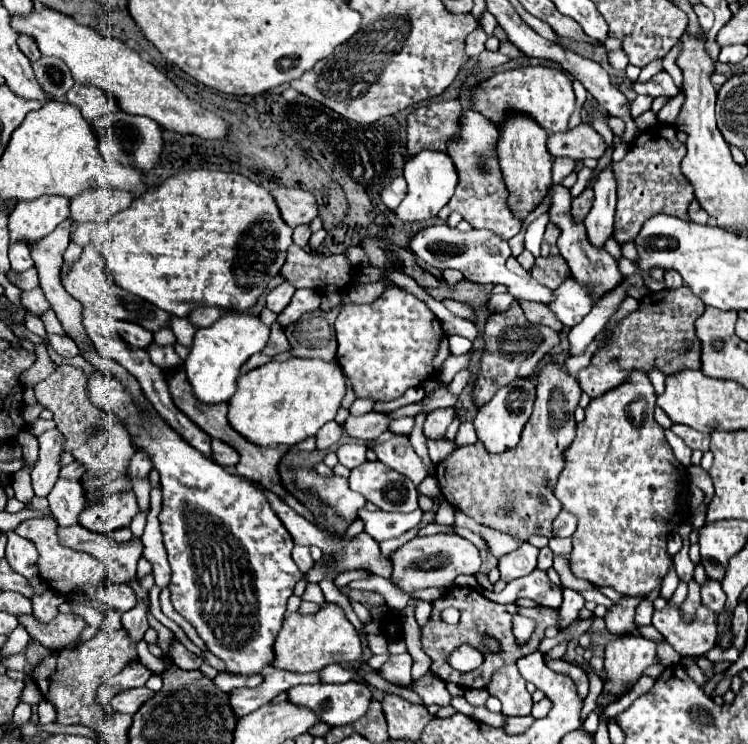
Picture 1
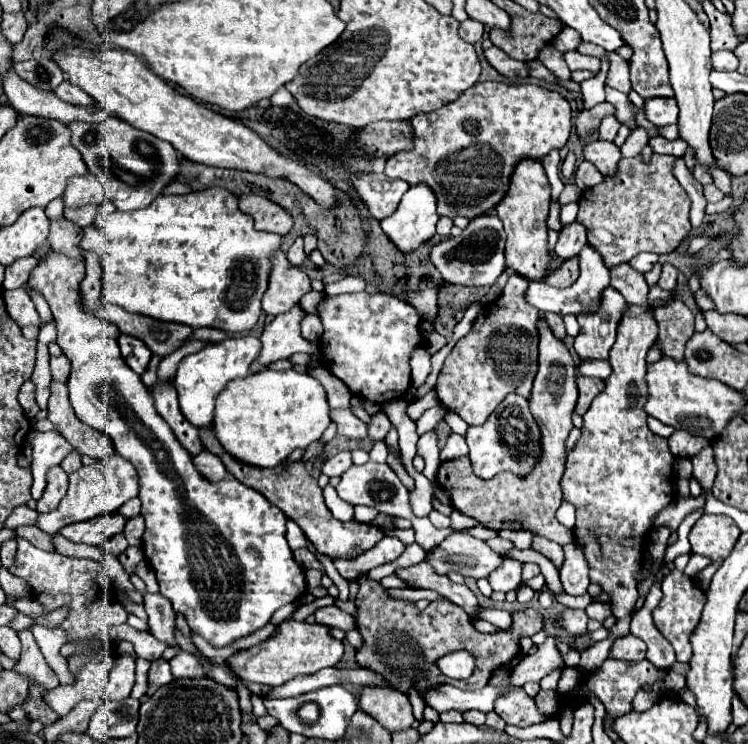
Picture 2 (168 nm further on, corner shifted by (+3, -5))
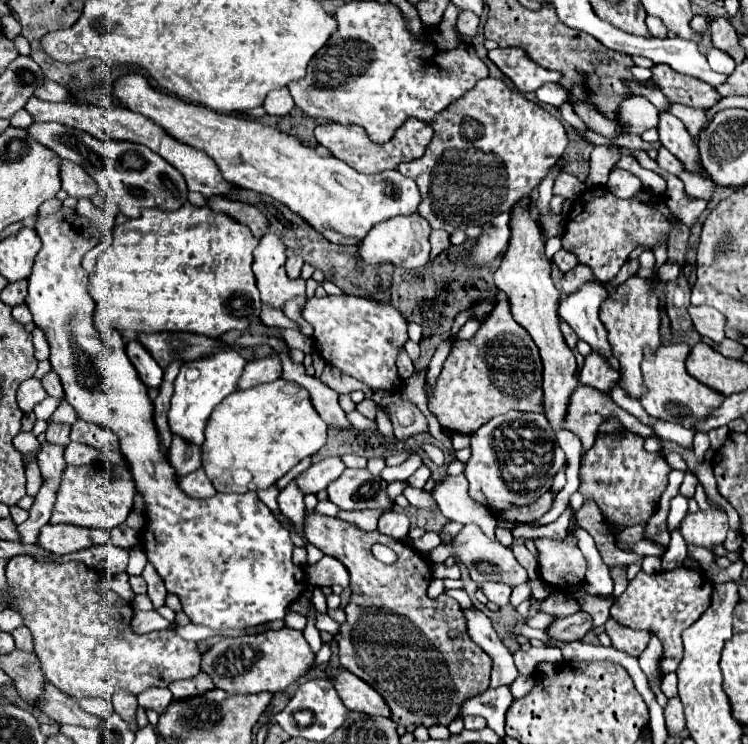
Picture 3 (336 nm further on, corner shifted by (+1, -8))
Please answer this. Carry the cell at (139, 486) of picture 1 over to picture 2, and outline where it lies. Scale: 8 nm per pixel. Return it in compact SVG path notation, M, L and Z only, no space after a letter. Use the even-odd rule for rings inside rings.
M138 514L138 516L134 516L134 518L130 518L128 522L126 522L126 528L124 528L124 536L126 536L126 540L128 540L128 544L130 546L140 546L142 542L142 532L144 532L144 520L142 520L142 516Z

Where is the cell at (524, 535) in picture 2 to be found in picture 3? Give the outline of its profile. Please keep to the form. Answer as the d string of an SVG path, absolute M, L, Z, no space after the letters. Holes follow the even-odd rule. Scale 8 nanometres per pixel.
M512 545L511 547L517 561L527 570L530 580L540 578L538 573L538 564L534 555L526 548L525 545Z

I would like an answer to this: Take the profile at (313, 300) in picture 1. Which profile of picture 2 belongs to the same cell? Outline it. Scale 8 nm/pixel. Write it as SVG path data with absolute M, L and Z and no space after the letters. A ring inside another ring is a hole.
M296 304L290 312L284 312L282 316L276 316L262 332L262 352L250 366L252 372L264 370L270 362L282 360L292 356L294 352L306 352L310 354L314 350L314 344L302 338L300 334L300 322L306 316L300 304Z

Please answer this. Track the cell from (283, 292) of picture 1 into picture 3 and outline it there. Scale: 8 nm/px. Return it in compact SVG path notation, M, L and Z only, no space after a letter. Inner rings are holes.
M264 233L260 245L254 251L252 271L256 275L256 287L262 295L262 301L282 309L284 301L292 297L306 295L304 279L288 279L284 271L286 247L274 233Z

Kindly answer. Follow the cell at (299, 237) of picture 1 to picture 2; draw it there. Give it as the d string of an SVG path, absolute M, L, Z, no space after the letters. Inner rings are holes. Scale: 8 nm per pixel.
M296 238L296 240L294 240L294 244L288 248L286 256L288 256L290 264L294 264L294 266L302 264L302 260L306 258L306 254L304 254L304 244L302 244L302 238Z

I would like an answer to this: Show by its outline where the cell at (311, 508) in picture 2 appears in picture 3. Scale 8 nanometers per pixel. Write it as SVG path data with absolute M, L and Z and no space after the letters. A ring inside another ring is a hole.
M312 513L306 517L304 533L312 545L316 545L322 553L336 557L344 563L350 573L350 603L344 607L346 621L340 625L340 631L334 635L338 643L338 657L344 669L356 673L370 687L380 691L384 701L392 711L392 719L398 725L450 725L460 717L460 703L464 699L472 699L472 695L480 695L488 689L490 683L490 657L472 643L472 639L464 633L466 623L462 619L462 609L458 601L448 597L446 593L430 599L426 595L426 587L432 581L432 561L414 551L410 545L398 539L388 539L388 535L380 535L380 531L364 531L352 523L326 517L320 513ZM382 543L390 547L398 555L398 563L384 565L376 561L372 555L372 545Z

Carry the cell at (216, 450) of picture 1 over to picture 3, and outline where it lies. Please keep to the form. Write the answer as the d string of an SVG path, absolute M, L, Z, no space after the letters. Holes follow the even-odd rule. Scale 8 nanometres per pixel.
M198 469L186 477L182 477L180 481L180 489L188 495L188 497L196 497L196 499L206 499L212 497L216 493L216 489L212 487L210 479L206 477L204 469Z

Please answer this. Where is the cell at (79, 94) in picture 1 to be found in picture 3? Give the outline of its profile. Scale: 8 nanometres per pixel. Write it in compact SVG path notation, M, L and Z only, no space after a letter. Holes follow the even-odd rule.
M46 81L44 87L38 87L38 89L34 91L34 97L44 99L44 101L66 101L68 95L70 95L70 93L64 91L64 87L58 85L58 83L54 83L54 81Z

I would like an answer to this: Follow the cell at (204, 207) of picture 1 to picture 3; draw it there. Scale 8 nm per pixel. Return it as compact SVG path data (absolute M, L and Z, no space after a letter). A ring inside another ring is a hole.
M184 203L178 211L166 213L166 211L158 211L158 209L150 209L144 211L150 221L142 223L138 219L132 219L130 223L114 229L114 239L108 245L108 249L98 257L96 261L96 269L90 275L90 295L96 299L98 303L98 317L96 317L96 325L100 329L100 333L110 333L112 329L116 329L124 341L134 341L136 333L162 333L162 331L186 331L186 333L198 333L198 335L206 335L206 337L220 337L232 329L246 329L250 327L252 321L258 319L260 315L260 293L256 289L256 279L252 273L252 251L258 245L258 239L248 231L248 227L236 223L234 219L230 219L224 213L212 213L208 207L194 207L190 203Z

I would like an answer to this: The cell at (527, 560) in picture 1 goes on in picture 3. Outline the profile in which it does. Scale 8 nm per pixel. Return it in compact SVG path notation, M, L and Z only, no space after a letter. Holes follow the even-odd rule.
M484 583L480 589L488 597L488 601L496 603L498 607L504 607L508 603L510 593L512 593L512 589L508 585L504 585L504 583Z

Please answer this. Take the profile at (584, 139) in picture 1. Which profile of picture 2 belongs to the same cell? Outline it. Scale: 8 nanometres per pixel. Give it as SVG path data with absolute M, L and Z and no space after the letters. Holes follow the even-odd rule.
M594 140L582 148L584 160L592 162L604 176L616 172L616 164L620 160L620 148L614 142Z

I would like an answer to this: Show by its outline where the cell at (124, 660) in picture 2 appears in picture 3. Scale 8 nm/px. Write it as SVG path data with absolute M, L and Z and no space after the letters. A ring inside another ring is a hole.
M120 691L120 693L114 695L114 701L112 701L112 703L114 703L114 707L116 707L116 713L120 713L126 723L136 723L138 703L136 703L134 695Z

